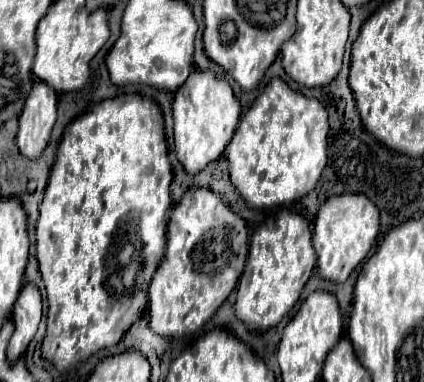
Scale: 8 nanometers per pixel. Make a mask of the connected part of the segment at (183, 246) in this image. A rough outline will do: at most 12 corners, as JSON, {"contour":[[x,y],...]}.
{"contour":[[220,193],[172,207],[150,329],[198,331],[242,275],[248,229]]}

